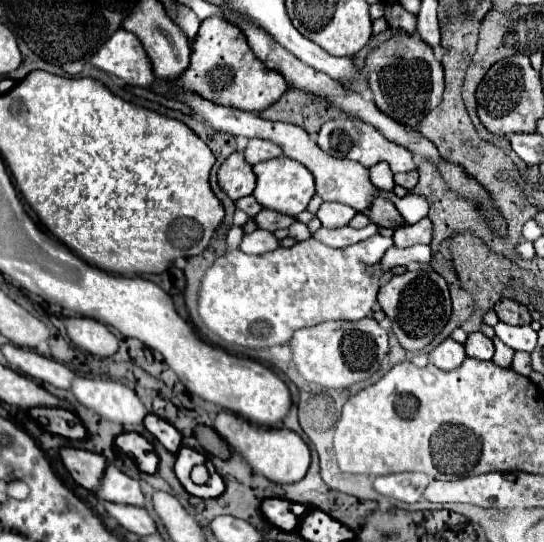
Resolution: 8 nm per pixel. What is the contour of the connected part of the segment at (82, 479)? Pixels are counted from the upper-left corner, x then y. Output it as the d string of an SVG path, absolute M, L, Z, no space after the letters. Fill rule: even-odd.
M63 446L63 448L59 448L59 456L61 456L63 466L69 470L69 474L73 476L73 480L77 484L81 484L83 488L87 488L91 492L97 490L105 464L107 464L107 460L101 454Z

